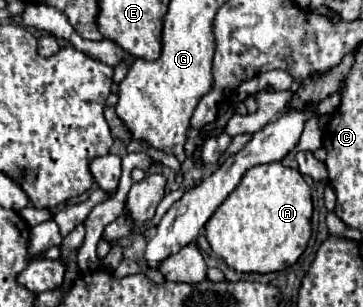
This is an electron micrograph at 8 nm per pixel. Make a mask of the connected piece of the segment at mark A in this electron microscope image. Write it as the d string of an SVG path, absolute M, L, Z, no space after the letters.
M270 162L250 168L240 180L238 188L218 206L212 218L206 222L206 238L212 250L236 272L278 272L292 266L302 252L312 234L312 198L310 188L302 174L280 162Z

